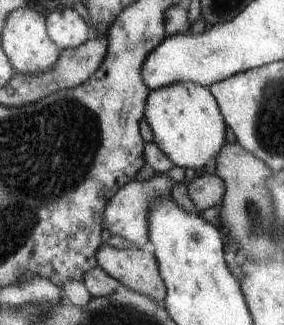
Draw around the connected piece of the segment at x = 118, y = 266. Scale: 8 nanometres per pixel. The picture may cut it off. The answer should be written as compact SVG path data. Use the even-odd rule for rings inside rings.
M102 243L95 252L96 264L99 265L110 277L113 277L120 284L124 284L137 292L144 294L149 300L161 302L166 295L166 288L159 276L159 270L154 254L143 251L139 248L113 248Z

